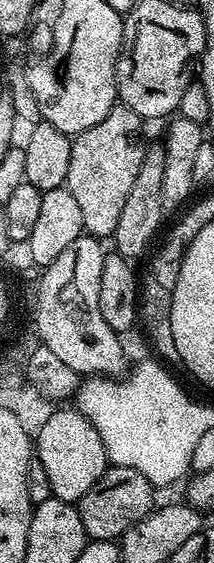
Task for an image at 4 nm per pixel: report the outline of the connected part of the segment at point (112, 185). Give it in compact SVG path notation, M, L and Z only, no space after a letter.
M116 105L106 117L97 121L97 125L72 138L65 186L71 190L81 209L86 234L96 237L114 236L117 217L121 217L125 197L129 197L133 181L137 181L137 169L141 169L145 142L139 136L139 126L140 117L133 113L133 109Z

